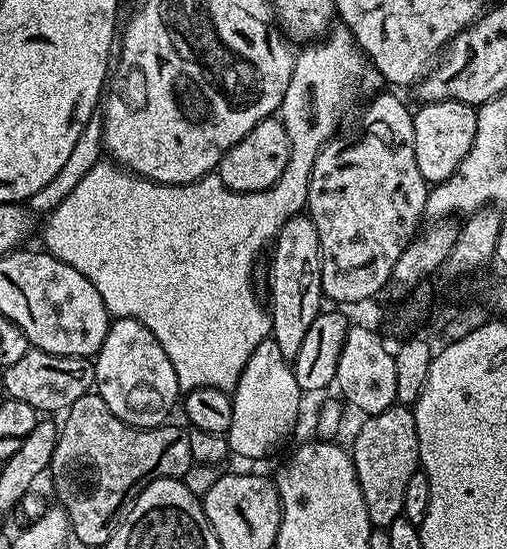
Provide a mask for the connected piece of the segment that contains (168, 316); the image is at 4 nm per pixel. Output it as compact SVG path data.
M343 23L333 24L323 37L319 38L315 43L305 44L301 49L304 50L301 53L299 50L295 54L296 62L292 68L290 83L286 86L286 95L282 95L282 103L278 110L279 119L286 127L286 135L292 141L292 150L286 163L286 171L282 171L282 175L278 175L276 182L268 189L263 189L257 193L239 193L230 187L226 187L226 183L222 183L222 179L218 175L199 177L197 181L192 181L189 185L163 185L160 181L141 179L135 173L113 163L111 160L101 159L97 165L90 167L86 179L82 179L82 183L78 183L78 187L74 187L74 191L70 191L70 195L66 195L66 199L62 199L62 203L58 203L58 207L54 207L51 213L43 218L43 248L62 263L69 264L70 267L74 267L78 272L81 272L94 285L95 290L102 297L105 307L113 318L133 317L152 332L154 339L158 339L158 343L162 343L162 351L166 351L166 355L170 358L170 363L174 363L174 371L178 375L178 383L181 390L214 387L215 389L232 391L242 375L243 368L246 367L247 360L254 353L254 349L263 340L270 337L272 314L265 308L262 301L262 306L260 306L260 301L256 298L255 291L252 290L252 268L256 265L256 256L263 251L264 245L266 249L266 247L273 244L278 231L290 218L305 212L308 203L308 192L310 191L310 175L314 171L314 159L318 159L324 144L330 138L336 136L341 128L342 122L345 120L343 117L344 112L348 109L348 104L359 95L360 89L380 91L385 88L384 76L372 66L372 62L368 60L367 53L361 49L352 32Z

